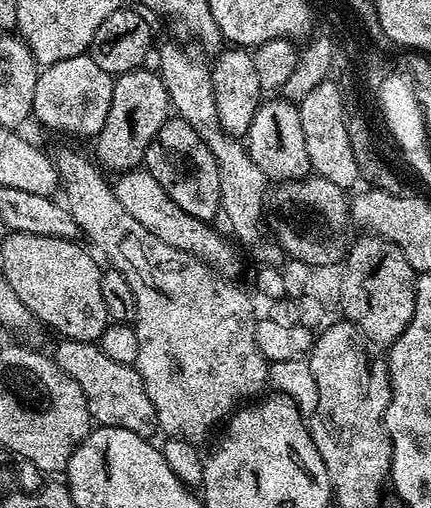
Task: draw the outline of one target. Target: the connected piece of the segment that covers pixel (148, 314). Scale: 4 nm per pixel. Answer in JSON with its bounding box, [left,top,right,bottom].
[51,147,268,443]

